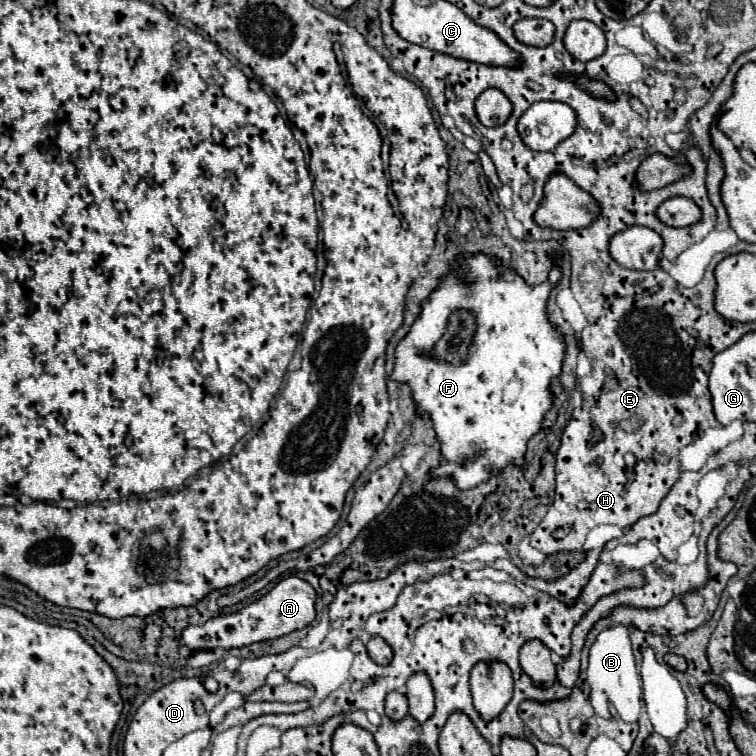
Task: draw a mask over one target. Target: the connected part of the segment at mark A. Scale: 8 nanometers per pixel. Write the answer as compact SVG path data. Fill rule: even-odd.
M291 574L281 582L277 582L271 592L251 602L249 606L239 608L237 612L231 614L219 614L201 626L187 626L183 630L183 644L193 652L215 648L229 650L229 648L243 648L253 642L263 642L269 638L279 638L291 634L293 630L309 626L315 620L315 602L317 602L315 588L309 582L301 580L299 576Z

